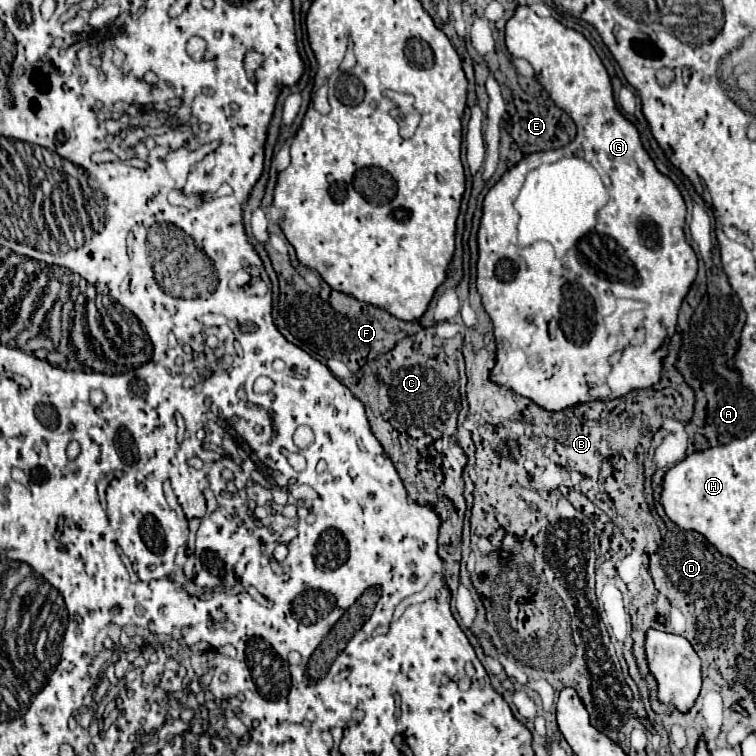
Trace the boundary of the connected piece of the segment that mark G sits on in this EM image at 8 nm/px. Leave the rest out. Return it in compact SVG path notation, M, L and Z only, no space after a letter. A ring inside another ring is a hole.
M518 5L514 15L506 21L504 41L512 55L526 59L534 67L540 85L560 109L570 113L578 133L574 141L562 149L524 157L518 165L508 169L484 197L476 235L476 289L494 323L496 361L488 373L490 381L500 387L510 387L514 393L532 399L548 411L594 401L596 397L592 391L604 385L610 391L608 399L622 397L632 389L650 387L660 381L662 357L668 351L668 347L662 349L662 343L676 329L680 303L696 279L698 269L696 253L684 235L684 199L678 187L654 167L640 143L636 127L616 109L606 67L582 33L564 27L554 17L538 17L528 5ZM594 225L598 237L588 239L586 247L566 253L582 235L592 231ZM640 327L646 331L644 339L636 335Z

